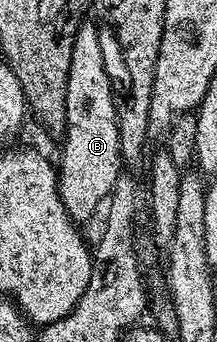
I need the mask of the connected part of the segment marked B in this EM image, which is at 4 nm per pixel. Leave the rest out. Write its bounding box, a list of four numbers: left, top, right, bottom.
[56,23,124,222]

